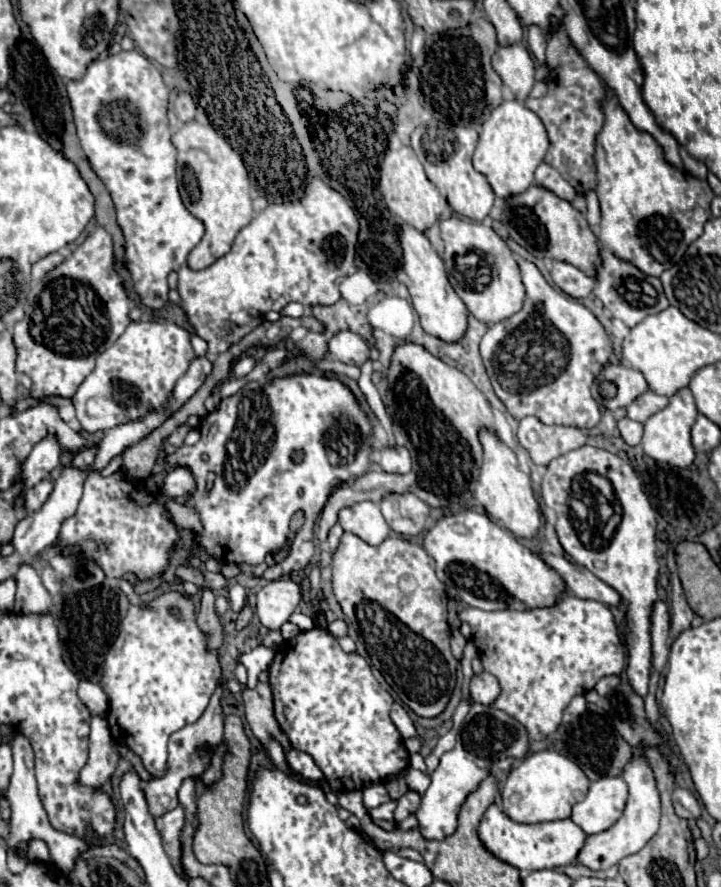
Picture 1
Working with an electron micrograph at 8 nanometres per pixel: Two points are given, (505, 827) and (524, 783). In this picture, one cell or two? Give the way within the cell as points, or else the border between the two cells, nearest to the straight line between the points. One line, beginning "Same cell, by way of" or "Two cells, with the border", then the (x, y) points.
Two cells, with the border (499, 800), (503, 805), (504, 813), (506, 813), (506, 815), (508, 815), (510, 819), (513, 819), (518, 823), (536, 824), (570, 818)

